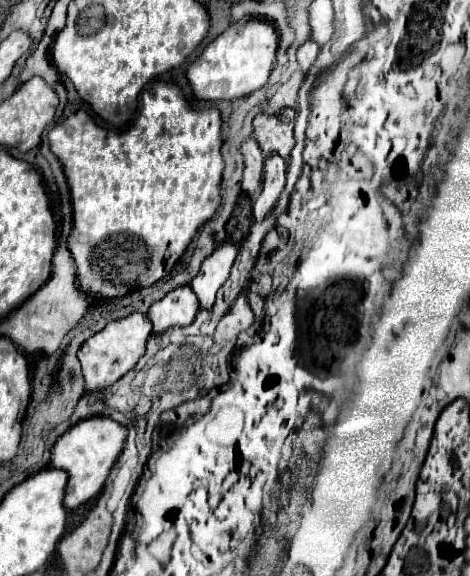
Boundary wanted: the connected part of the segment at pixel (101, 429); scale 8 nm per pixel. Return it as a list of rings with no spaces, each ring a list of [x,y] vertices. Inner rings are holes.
[[[87,417],[77,425],[73,425],[63,437],[59,437],[59,441],[53,447],[51,467],[57,467],[69,473],[67,495],[63,501],[67,509],[75,509],[103,491],[103,485],[111,473],[111,467],[117,463],[119,455],[125,449],[127,433],[129,433],[127,425],[121,425],[111,417]]]

